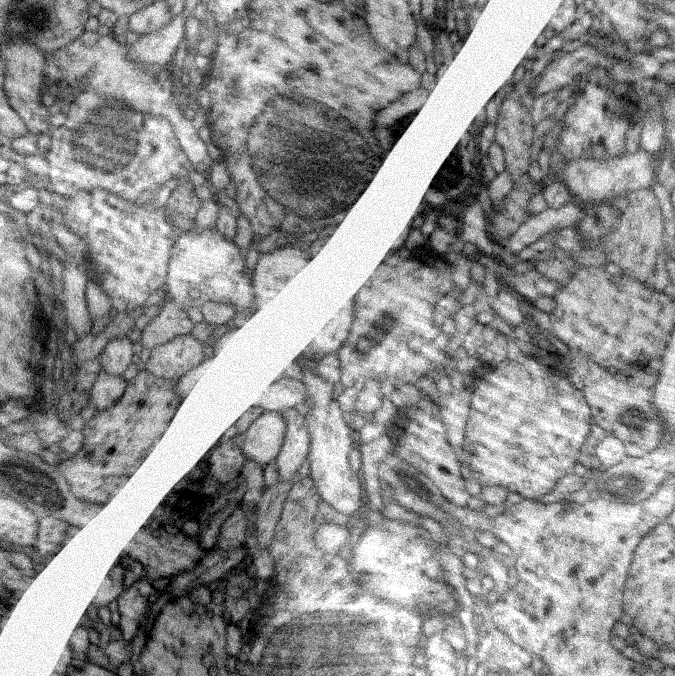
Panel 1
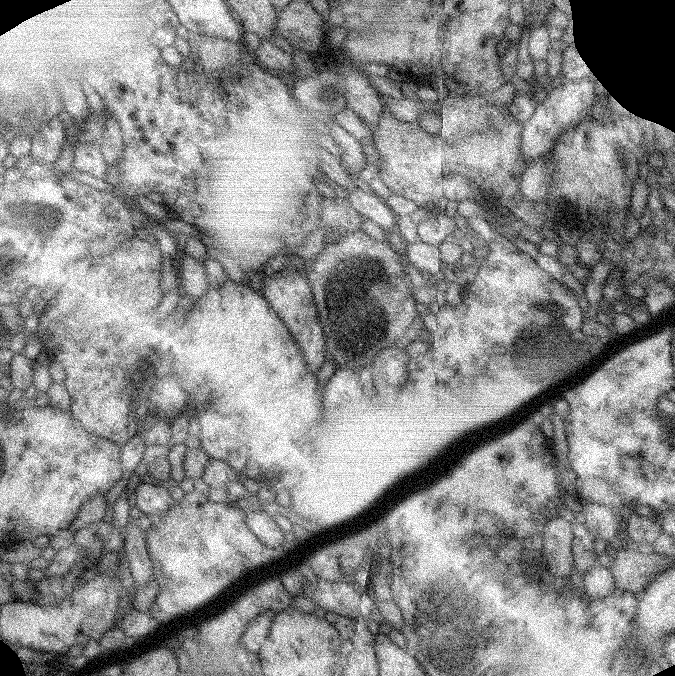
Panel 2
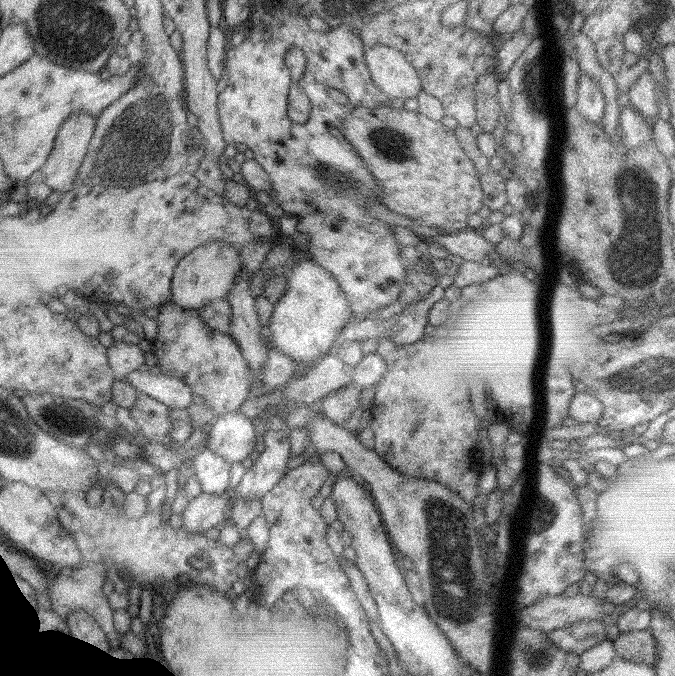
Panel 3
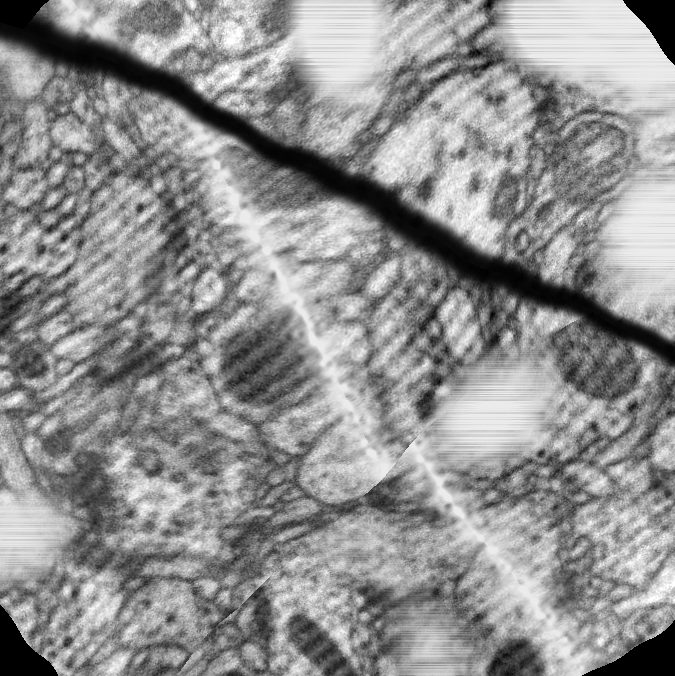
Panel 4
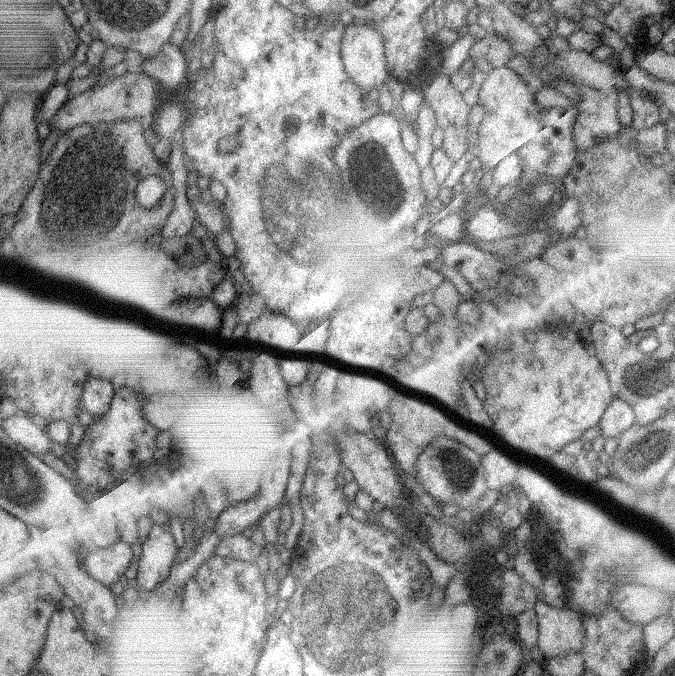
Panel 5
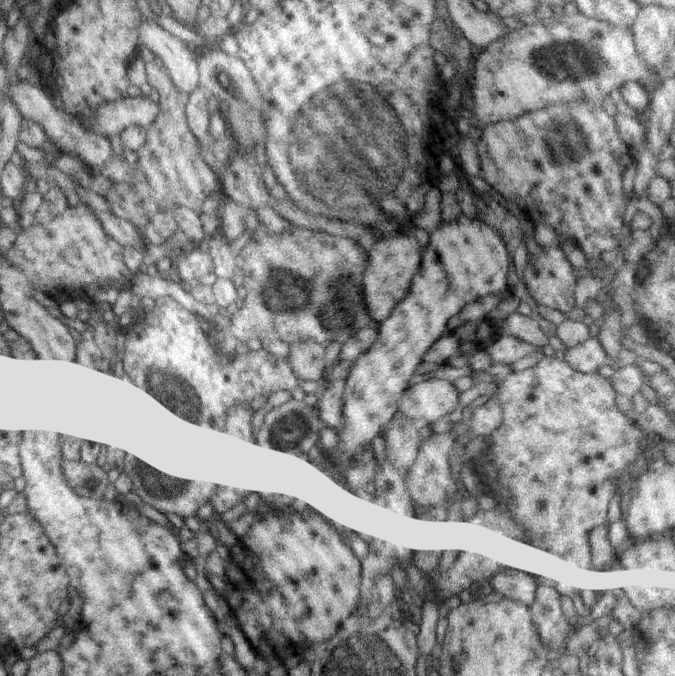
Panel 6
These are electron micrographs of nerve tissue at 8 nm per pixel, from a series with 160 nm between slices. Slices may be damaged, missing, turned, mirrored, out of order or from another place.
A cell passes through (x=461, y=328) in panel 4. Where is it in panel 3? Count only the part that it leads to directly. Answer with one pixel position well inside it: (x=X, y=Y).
(x=233, y=437)

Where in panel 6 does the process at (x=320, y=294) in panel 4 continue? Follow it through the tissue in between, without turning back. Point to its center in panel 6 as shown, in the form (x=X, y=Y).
(x=305, y=357)

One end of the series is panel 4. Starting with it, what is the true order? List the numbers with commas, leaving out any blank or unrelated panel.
4, 2, 6, 1, 5, 3

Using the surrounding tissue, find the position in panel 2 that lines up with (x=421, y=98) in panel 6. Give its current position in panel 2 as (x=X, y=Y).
(x=179, y=198)

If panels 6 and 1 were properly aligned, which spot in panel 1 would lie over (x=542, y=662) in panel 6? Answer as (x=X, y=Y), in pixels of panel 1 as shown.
(x=134, y=661)

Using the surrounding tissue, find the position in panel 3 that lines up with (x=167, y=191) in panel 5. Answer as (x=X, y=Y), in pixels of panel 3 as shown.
(x=202, y=145)

